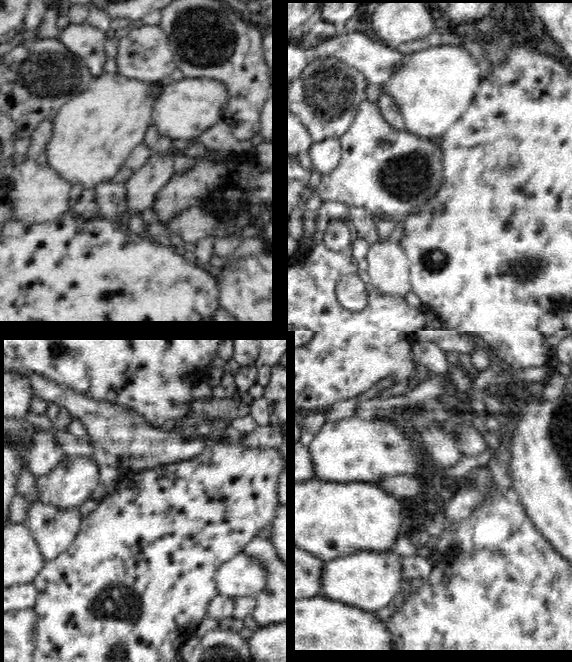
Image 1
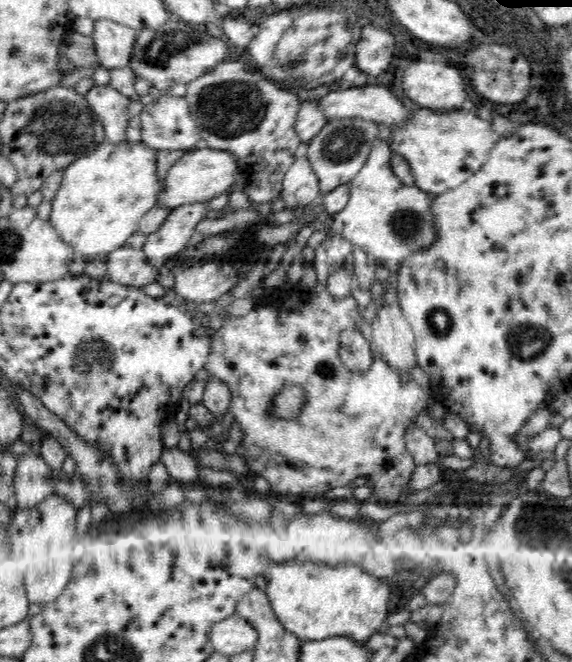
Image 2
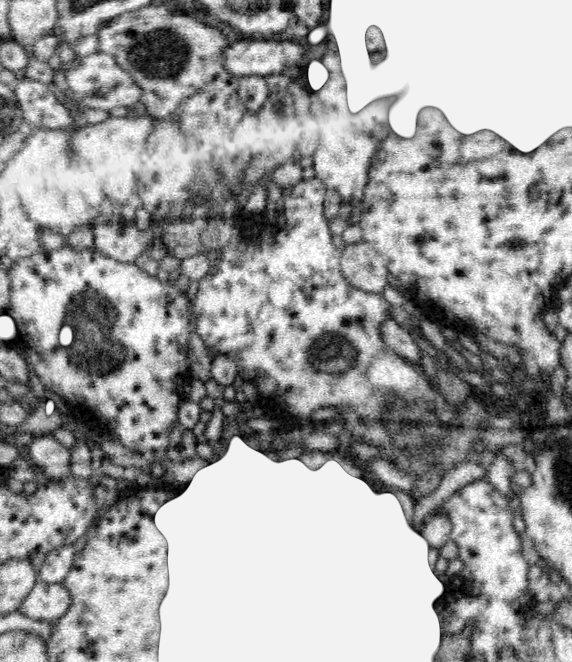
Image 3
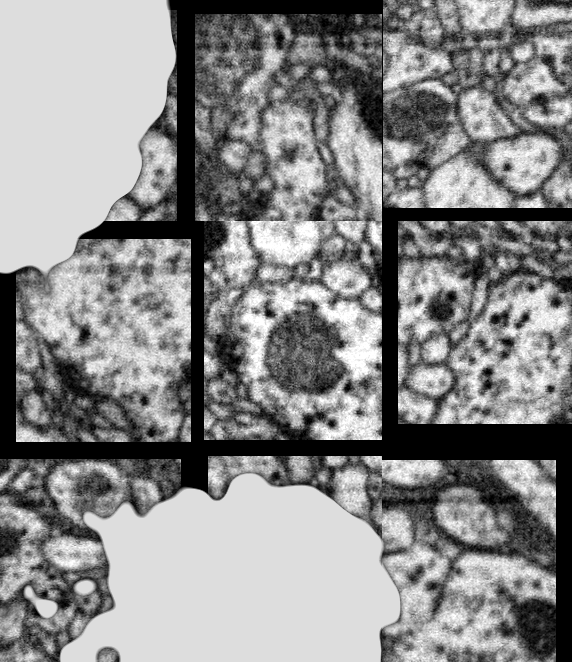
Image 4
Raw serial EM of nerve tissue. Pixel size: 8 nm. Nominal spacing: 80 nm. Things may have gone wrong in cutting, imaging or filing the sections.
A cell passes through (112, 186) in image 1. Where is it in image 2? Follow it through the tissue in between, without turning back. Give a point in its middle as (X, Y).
(126, 264)

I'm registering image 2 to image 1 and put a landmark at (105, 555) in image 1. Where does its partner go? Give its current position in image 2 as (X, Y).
(99, 600)

